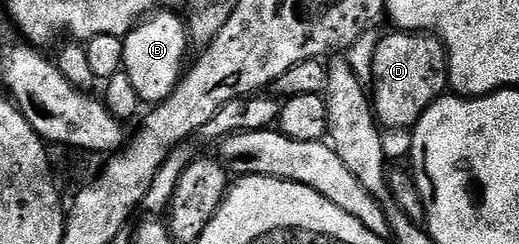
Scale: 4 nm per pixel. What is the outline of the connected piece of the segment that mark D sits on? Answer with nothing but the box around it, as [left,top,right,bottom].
[371,30,449,130]

